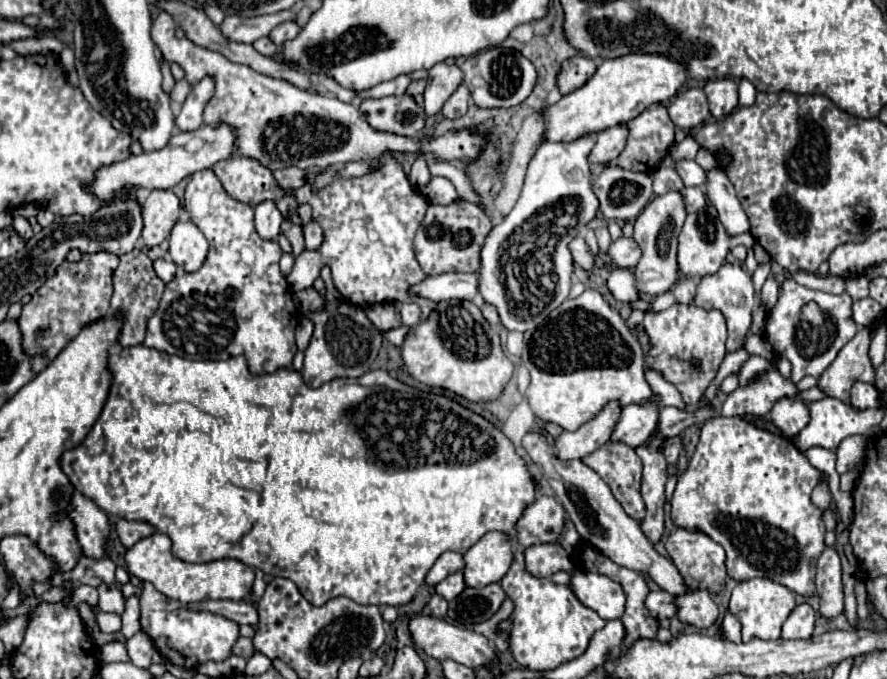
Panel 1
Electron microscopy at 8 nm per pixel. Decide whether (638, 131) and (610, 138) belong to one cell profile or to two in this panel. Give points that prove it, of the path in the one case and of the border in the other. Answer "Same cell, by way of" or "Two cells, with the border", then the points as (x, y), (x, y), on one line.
Two cells, with the border (610, 164), (611, 161), (617, 159), (617, 157), (621, 155), (621, 153), (625, 150), (625, 145), (627, 144), (627, 139), (629, 136), (628, 124)

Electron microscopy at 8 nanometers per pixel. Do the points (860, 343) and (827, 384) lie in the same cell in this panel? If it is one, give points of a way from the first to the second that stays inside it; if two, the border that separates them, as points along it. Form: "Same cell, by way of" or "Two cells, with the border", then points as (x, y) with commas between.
Same cell, by way of (853, 345)

